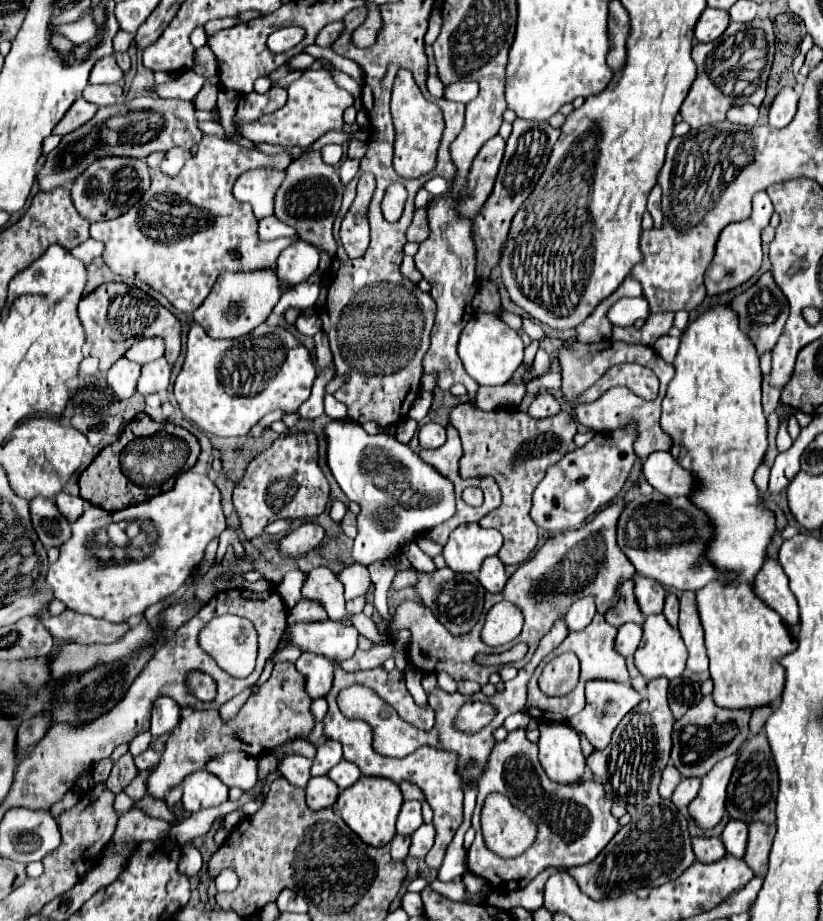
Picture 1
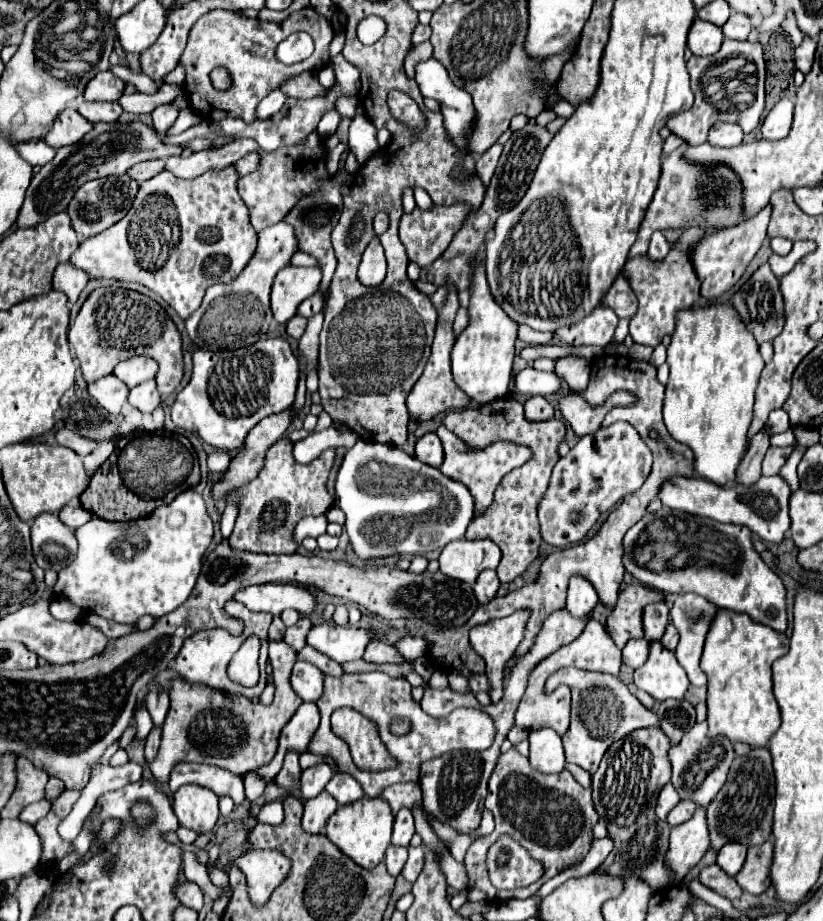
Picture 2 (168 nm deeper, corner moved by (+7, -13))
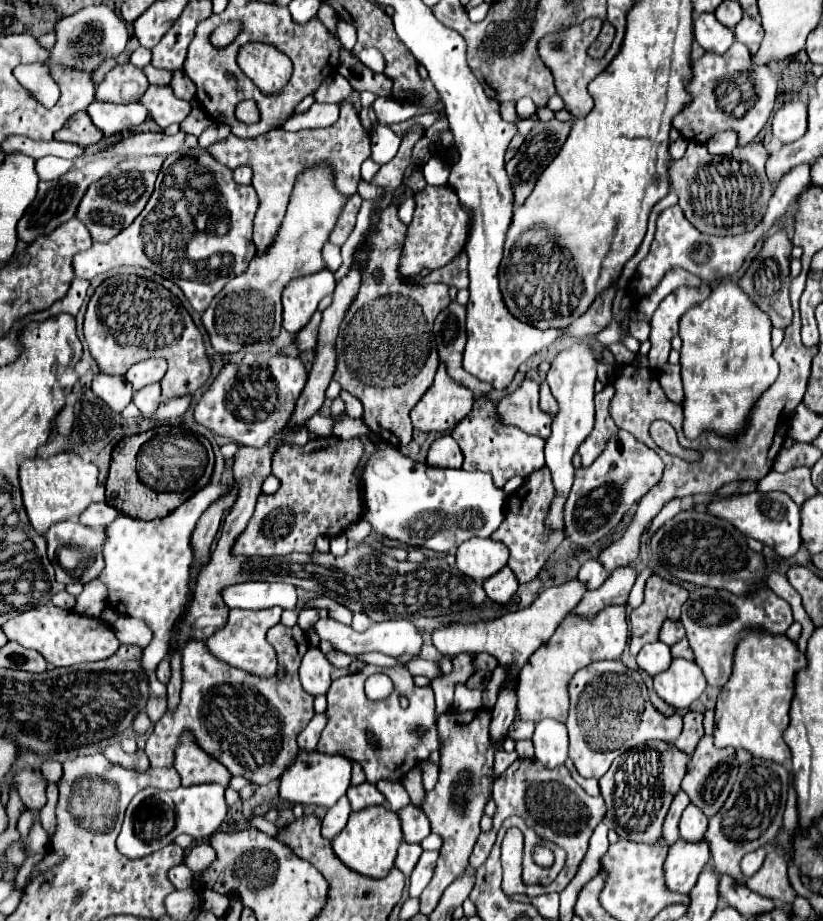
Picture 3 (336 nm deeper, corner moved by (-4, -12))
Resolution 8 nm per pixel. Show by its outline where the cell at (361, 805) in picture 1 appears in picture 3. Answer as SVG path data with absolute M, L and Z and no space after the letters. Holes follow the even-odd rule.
M375 805L375 807L367 807L367 809L351 813L347 825L331 843L333 843L333 851L347 867L351 867L353 871L359 871L367 877L381 879L393 867L397 847L401 841L403 841L403 833L401 833L399 815L391 809L387 809L385 805Z

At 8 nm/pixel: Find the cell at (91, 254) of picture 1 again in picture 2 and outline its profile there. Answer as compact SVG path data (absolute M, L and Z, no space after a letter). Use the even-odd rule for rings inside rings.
M68 262L60 264L56 268L56 272L54 272L54 290L64 292L68 296L68 304L70 306L78 300L78 296L84 290L86 282L88 282L88 274L78 270L78 268L74 268Z

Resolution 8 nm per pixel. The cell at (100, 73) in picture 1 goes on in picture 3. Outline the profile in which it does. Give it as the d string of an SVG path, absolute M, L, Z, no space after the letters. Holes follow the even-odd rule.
M131 63L115 65L103 79L101 85L97 85L95 99L107 101L107 103L135 103L143 97L147 91L149 81L145 73Z

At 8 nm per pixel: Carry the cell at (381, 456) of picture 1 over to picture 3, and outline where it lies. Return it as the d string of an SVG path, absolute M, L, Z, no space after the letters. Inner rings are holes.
M375 443L375 453L367 459L363 473L363 519L373 527L375 533L407 543L411 547L423 547L437 553L447 553L451 547L459 547L463 541L471 537L489 537L499 523L503 521L507 495L503 489L493 485L491 475L479 471L463 471L463 469L443 469L431 467L427 463L413 461L403 455L399 449L387 443Z

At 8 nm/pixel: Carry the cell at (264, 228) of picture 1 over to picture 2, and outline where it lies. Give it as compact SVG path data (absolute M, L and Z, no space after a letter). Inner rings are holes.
M276 222L264 230L258 232L258 246L252 256L252 260L246 264L246 268L240 272L238 278L234 278L228 284L214 284L206 290L206 296L200 304L200 308L186 320L186 330L188 336L196 346L202 350L236 350L236 348L246 348L252 346L256 340L260 340L262 334L268 332L270 322L272 322L272 310L270 310L270 288L276 272L282 268L290 266L290 258L298 252L298 240L294 234L294 228L288 222Z

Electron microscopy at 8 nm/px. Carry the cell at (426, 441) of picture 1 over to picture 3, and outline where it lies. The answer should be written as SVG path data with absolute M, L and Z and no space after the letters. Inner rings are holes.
M451 435L437 437L431 443L431 447L429 447L427 463L433 465L433 467L453 467L453 469L459 469L461 463L463 463L463 455L461 455L461 449L459 449L457 441Z

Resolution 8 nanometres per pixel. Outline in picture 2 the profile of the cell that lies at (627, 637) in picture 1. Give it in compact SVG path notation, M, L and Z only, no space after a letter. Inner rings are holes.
M640 638L640 640L630 640L624 650L622 650L622 662L630 668L640 668L648 660L650 652L650 642Z

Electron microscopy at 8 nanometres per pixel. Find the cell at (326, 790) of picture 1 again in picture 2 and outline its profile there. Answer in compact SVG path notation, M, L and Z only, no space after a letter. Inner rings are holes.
M322 792L320 796L312 800L304 800L304 818L302 818L302 828L310 834L320 834L324 832L324 826L328 818L336 812L338 802L328 794Z

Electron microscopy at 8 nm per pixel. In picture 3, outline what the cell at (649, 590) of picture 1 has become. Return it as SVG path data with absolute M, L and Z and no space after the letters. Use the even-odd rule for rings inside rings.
M667 619L667 621L663 623L663 627L661 627L659 641L663 641L665 645L675 645L683 635L685 635L685 627L681 625L681 621Z

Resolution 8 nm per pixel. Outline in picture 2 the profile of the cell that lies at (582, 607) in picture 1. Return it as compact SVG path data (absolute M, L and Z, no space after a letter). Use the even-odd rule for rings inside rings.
M572 574L568 582L568 612L572 616L588 616L592 610L598 606L598 596L596 590L592 588L592 582L584 580L580 574Z

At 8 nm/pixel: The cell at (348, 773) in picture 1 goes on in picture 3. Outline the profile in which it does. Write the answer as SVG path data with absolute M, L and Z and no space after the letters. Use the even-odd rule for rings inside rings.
M361 783L361 785L351 785L347 789L347 799L351 801L351 809L359 811L371 805L383 805L385 797L379 793L379 789L371 783Z

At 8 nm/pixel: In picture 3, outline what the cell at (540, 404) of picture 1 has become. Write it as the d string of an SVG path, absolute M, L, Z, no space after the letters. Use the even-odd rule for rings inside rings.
M545 381L541 383L541 401L539 401L539 407L541 407L541 411L545 411L549 415L557 415L557 411L559 411L559 405L557 405L555 397L551 395L551 391L549 391Z

